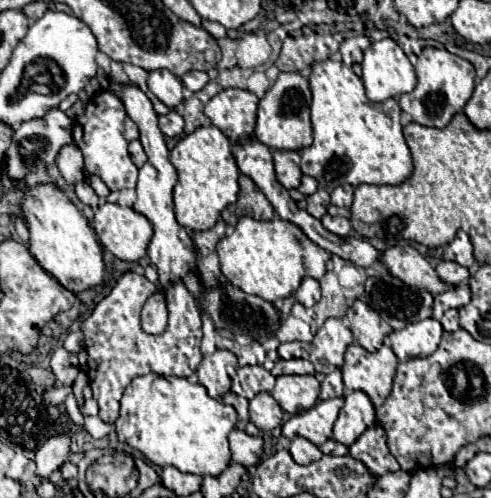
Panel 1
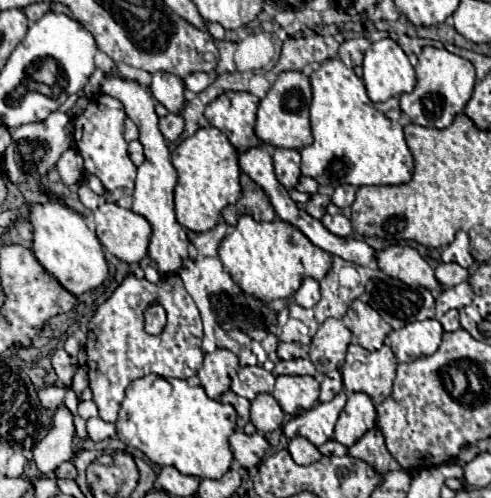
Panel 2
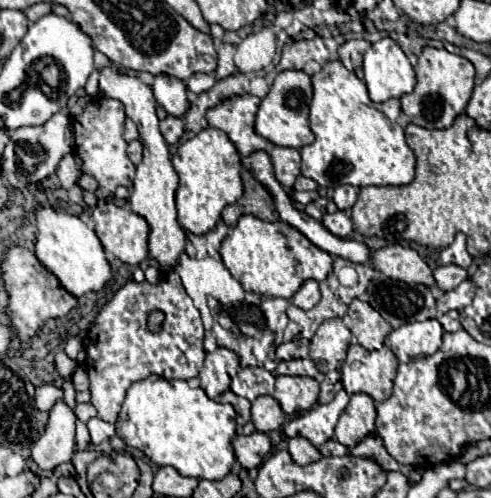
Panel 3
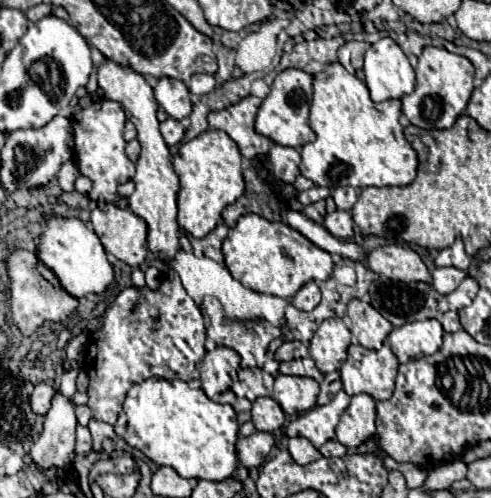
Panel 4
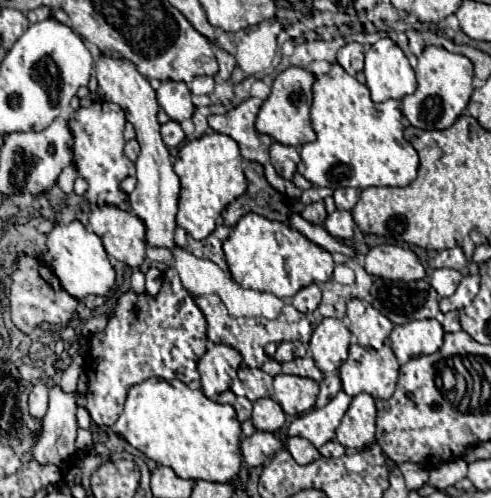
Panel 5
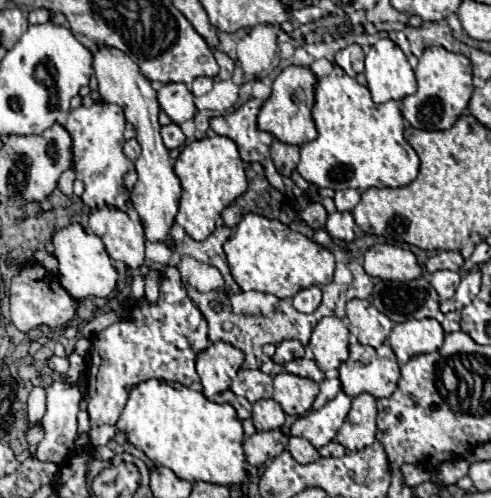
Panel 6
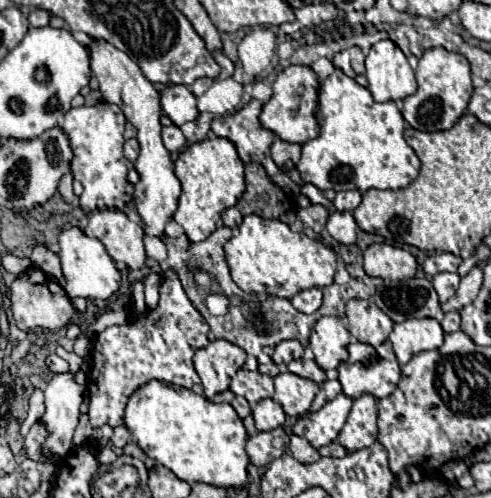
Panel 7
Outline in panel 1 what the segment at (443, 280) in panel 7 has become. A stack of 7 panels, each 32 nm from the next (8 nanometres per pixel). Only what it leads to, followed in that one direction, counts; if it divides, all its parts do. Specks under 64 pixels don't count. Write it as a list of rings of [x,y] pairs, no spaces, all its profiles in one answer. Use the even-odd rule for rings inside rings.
[[[442,260],[442,262],[436,266],[436,272],[438,272],[440,280],[442,280],[444,284],[448,284],[448,286],[458,286],[458,284],[462,284],[462,282],[468,282],[468,278],[470,278],[468,268],[460,266],[460,264],[456,264],[456,262],[444,262],[444,260]]]

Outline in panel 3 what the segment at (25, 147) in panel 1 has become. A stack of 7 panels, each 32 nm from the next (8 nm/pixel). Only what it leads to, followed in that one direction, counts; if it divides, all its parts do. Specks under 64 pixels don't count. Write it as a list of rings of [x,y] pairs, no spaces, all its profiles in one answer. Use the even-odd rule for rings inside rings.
[[[54,114],[44,126],[26,126],[8,132],[10,142],[2,154],[2,178],[8,182],[10,190],[26,184],[36,184],[52,176],[64,156],[74,150],[72,122],[64,114]]]

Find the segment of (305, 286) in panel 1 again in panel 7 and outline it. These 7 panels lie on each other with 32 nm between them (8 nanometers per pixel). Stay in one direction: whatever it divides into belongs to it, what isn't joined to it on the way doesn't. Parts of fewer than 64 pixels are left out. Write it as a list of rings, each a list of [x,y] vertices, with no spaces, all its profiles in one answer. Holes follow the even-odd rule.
[[[320,288],[302,290],[292,298],[292,304],[296,310],[300,310],[304,314],[312,314],[322,306],[322,290]]]

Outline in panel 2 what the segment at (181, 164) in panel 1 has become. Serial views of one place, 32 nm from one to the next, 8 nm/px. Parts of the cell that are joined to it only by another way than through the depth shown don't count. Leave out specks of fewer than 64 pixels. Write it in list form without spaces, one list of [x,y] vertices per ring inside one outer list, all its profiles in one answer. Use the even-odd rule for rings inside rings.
[[[200,128],[194,136],[178,144],[172,152],[172,164],[178,172],[178,186],[174,190],[178,222],[192,232],[208,232],[216,226],[222,208],[240,198],[242,188],[236,148],[218,128]]]

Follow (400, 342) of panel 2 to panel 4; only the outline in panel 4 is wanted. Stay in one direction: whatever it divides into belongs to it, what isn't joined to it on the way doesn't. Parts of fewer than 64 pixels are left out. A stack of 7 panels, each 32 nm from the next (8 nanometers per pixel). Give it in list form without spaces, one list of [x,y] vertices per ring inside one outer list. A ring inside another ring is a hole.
[[[438,320],[408,322],[390,332],[388,342],[400,364],[406,364],[412,358],[434,354],[442,344],[442,324]]]

